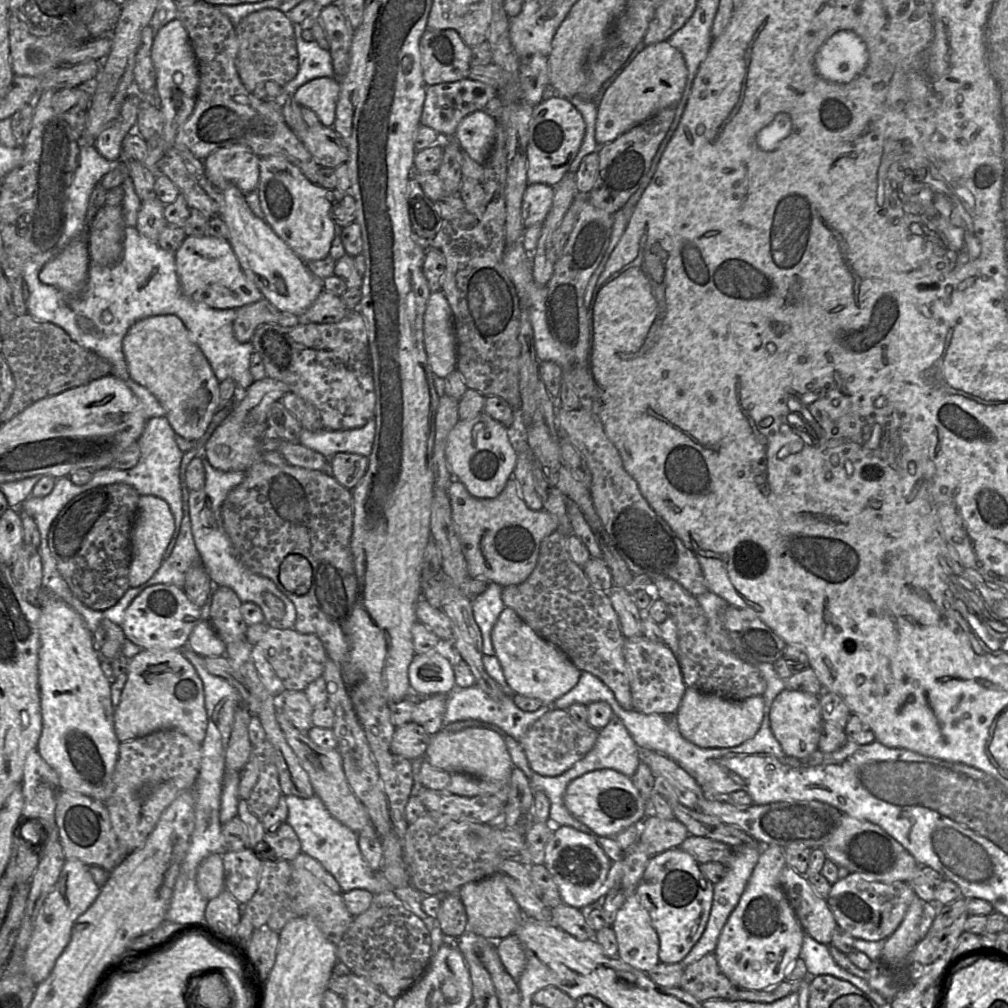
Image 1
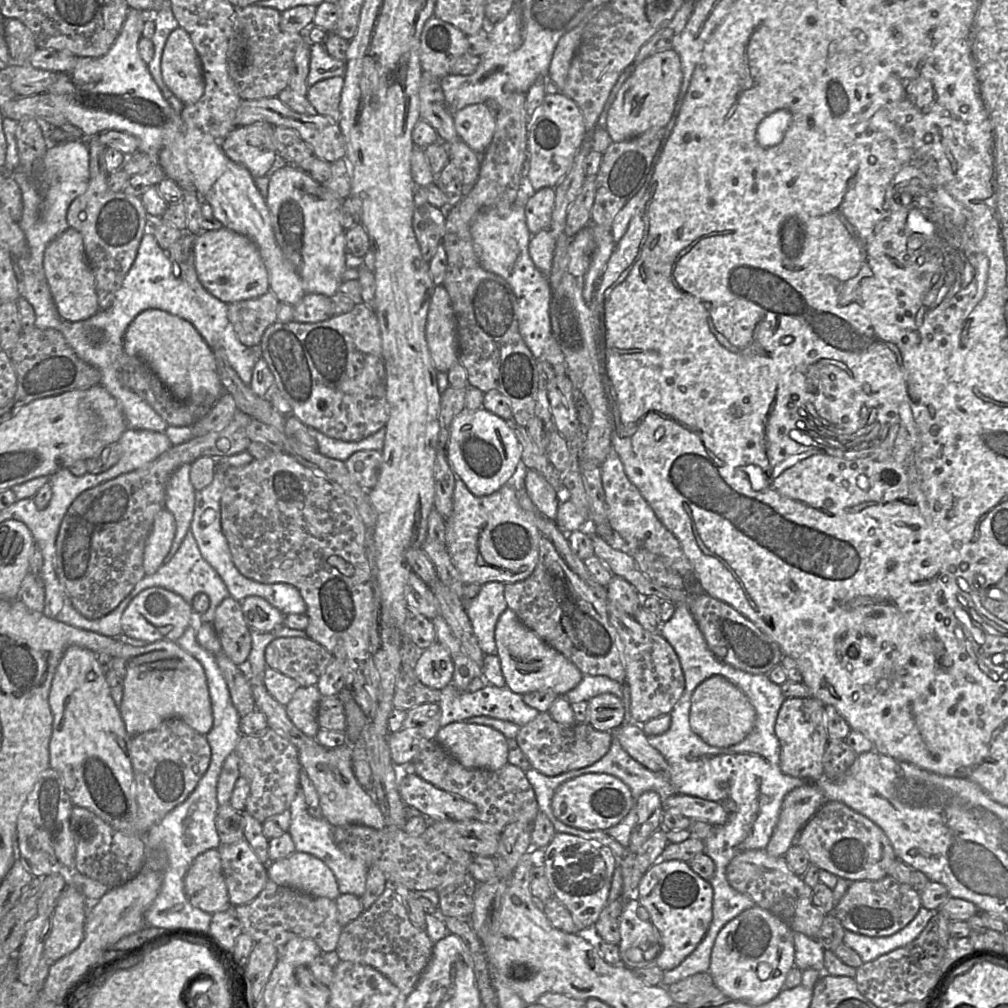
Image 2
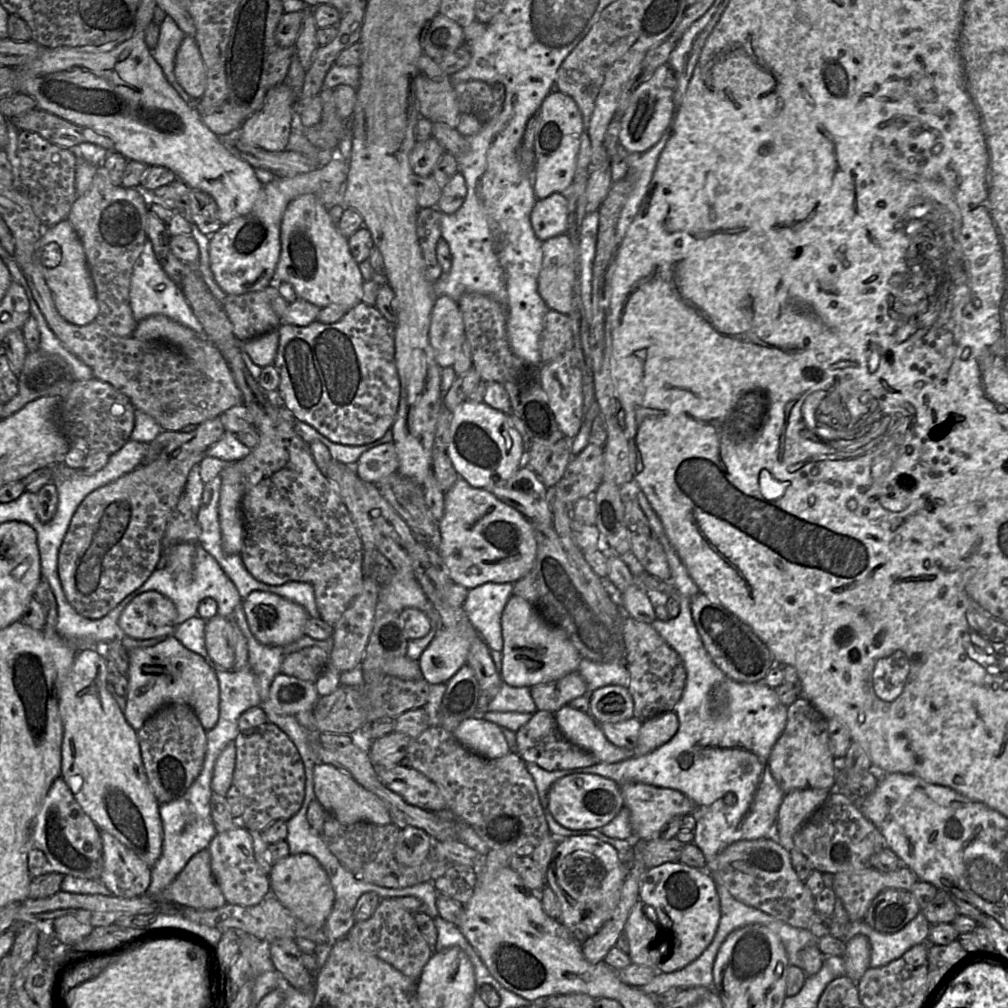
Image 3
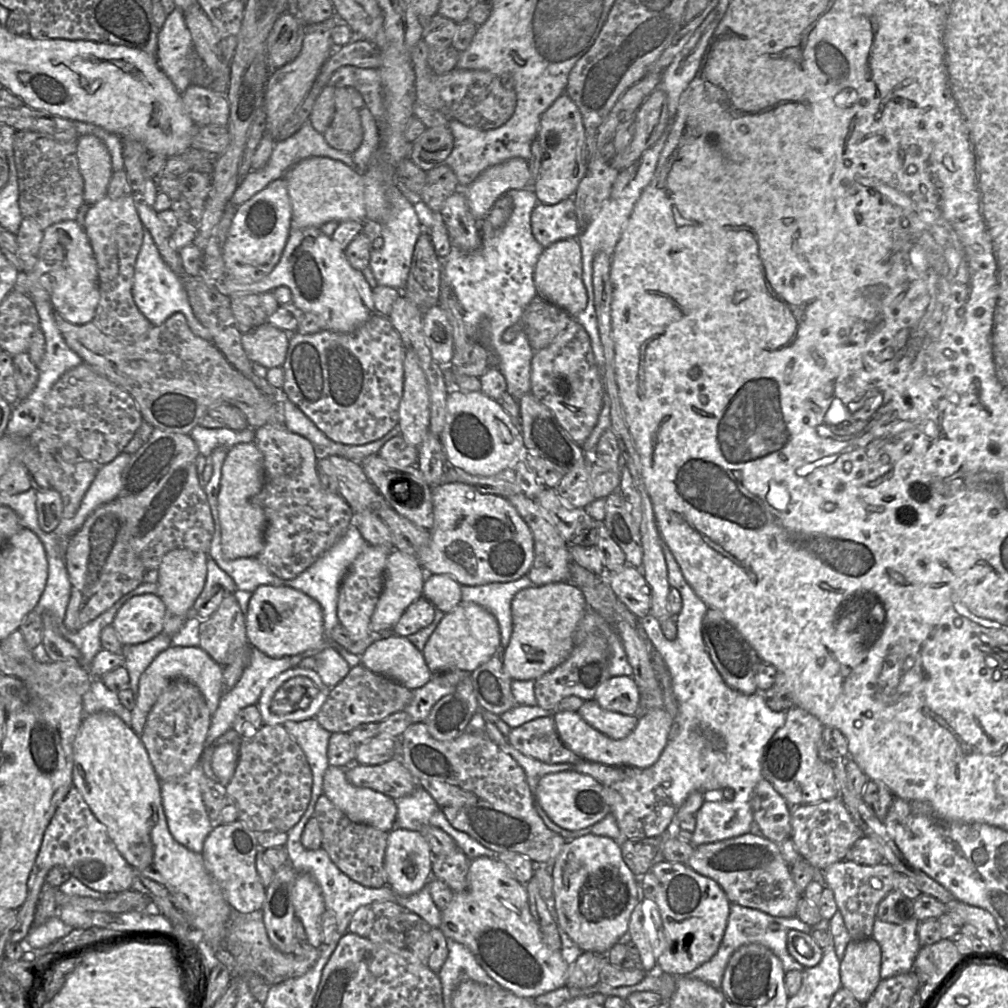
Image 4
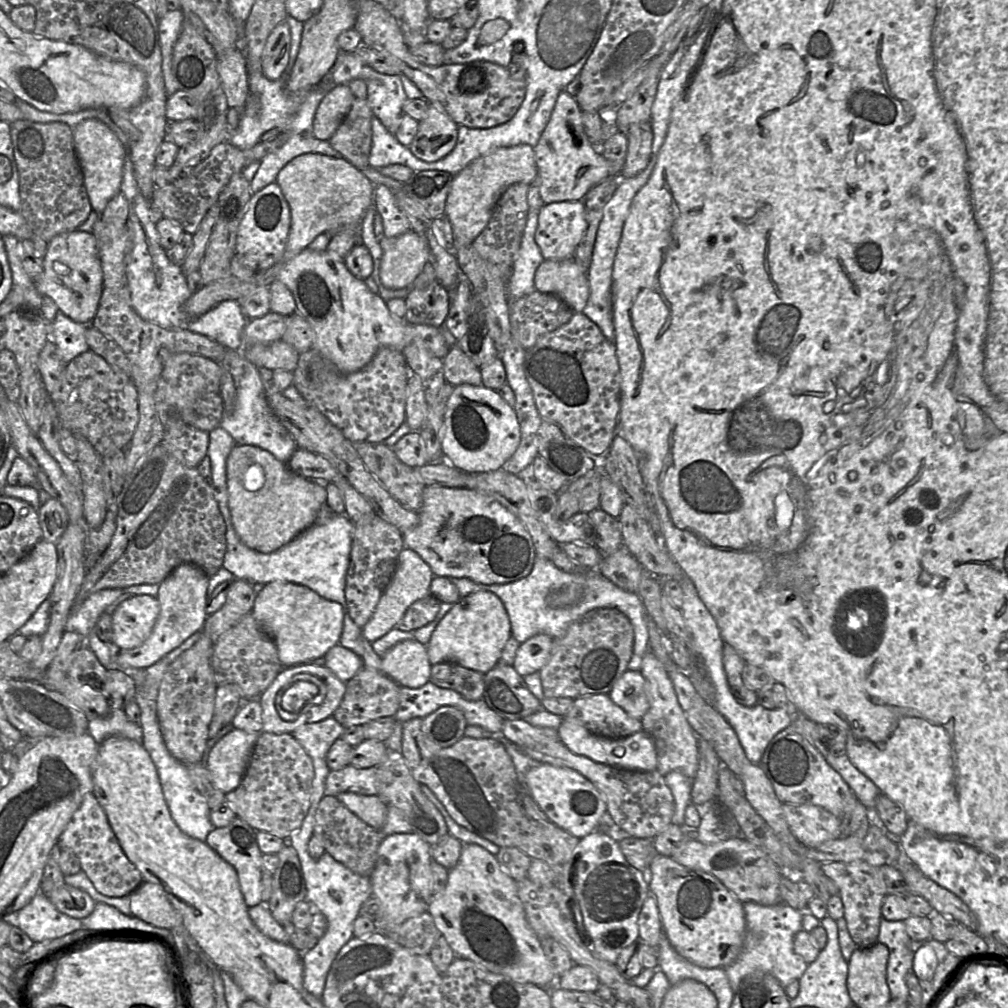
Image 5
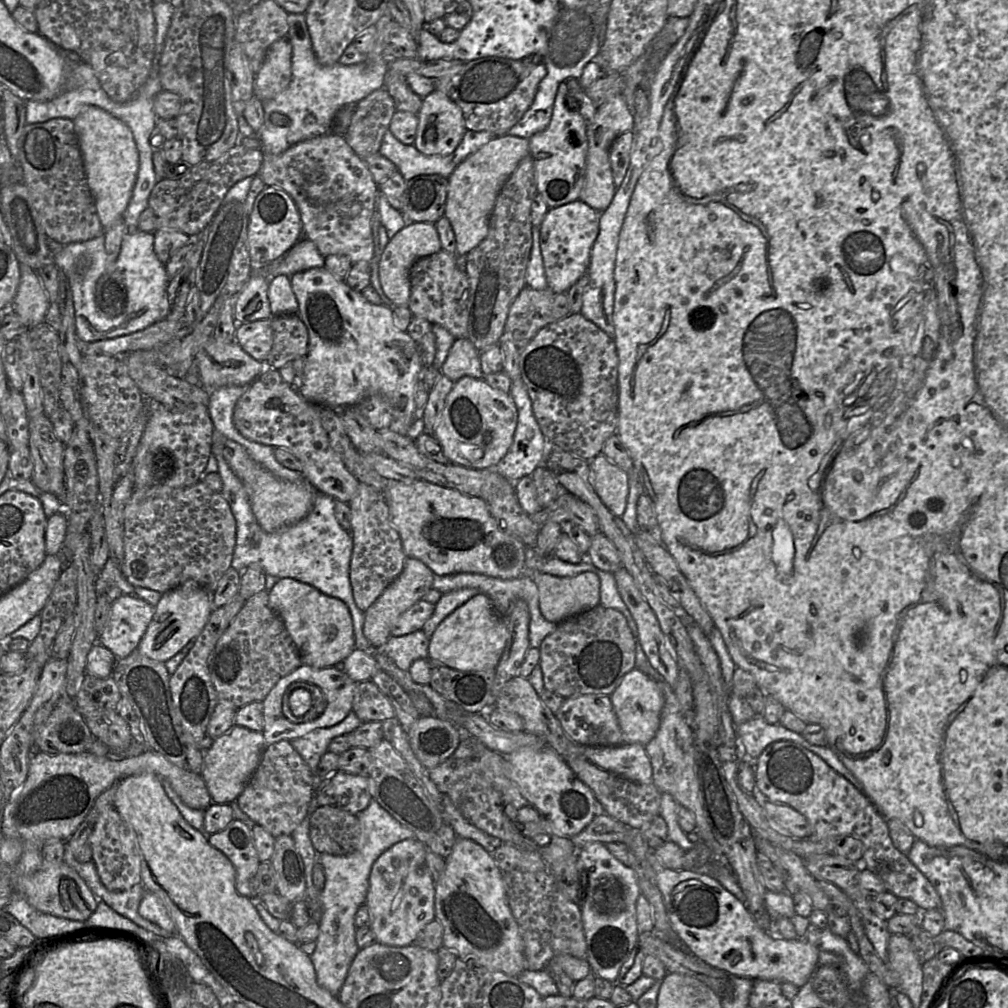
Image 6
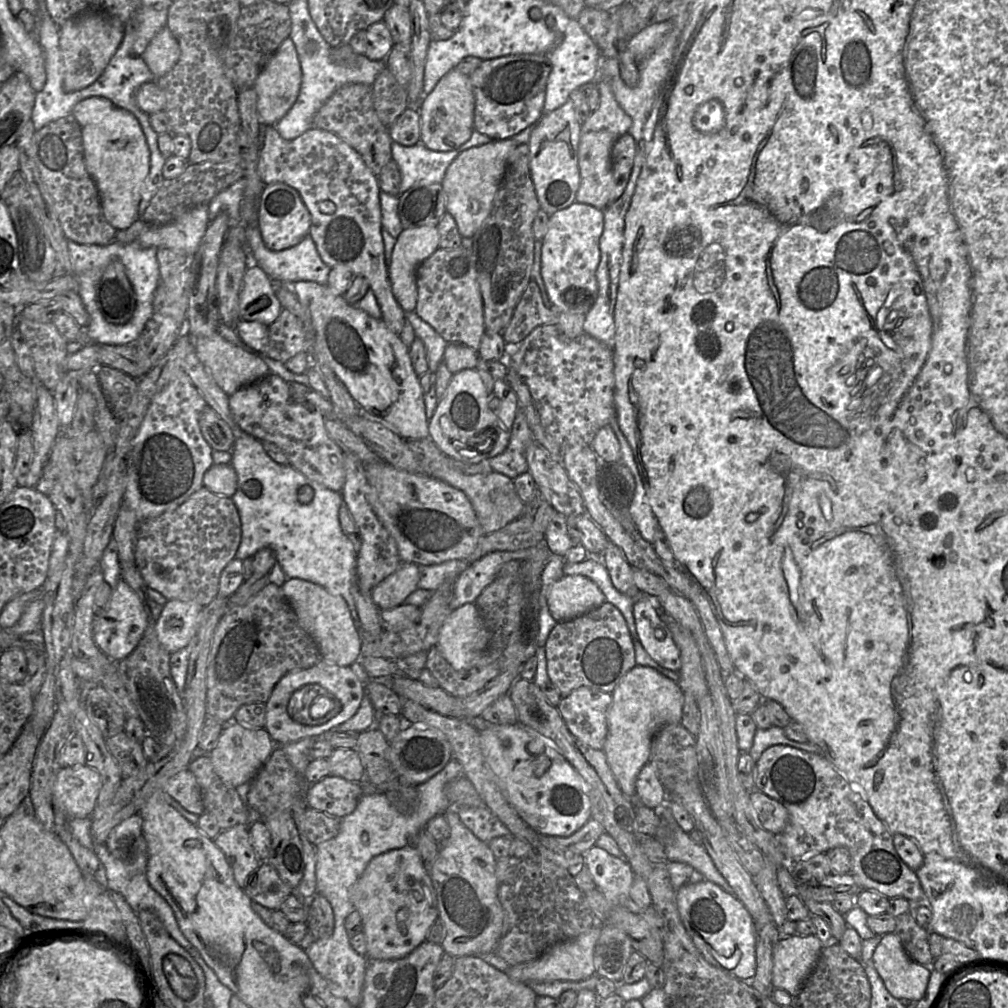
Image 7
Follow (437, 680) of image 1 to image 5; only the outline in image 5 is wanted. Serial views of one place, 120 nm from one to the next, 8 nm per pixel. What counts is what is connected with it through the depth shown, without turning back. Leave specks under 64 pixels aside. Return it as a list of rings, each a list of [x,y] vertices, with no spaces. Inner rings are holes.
[[[476,592],[460,598],[442,618],[426,646],[431,665],[449,662],[487,673],[495,667],[511,636],[510,622],[500,599],[491,592]]]

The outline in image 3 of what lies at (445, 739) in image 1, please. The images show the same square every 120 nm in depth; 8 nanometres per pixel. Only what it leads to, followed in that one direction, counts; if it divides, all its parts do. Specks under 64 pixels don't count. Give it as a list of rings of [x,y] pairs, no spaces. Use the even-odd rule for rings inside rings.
[[[470,717],[453,731],[454,738],[470,751],[487,759],[496,759],[509,753],[501,728],[482,718]]]

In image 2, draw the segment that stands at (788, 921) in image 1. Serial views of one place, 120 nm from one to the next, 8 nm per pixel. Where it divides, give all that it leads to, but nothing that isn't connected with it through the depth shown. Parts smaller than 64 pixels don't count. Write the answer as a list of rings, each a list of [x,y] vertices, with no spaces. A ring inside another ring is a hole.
[[[804,783],[789,792],[784,798],[778,823],[765,849],[767,853],[774,857],[785,856],[803,827],[824,803],[824,794],[815,783]],[[756,905],[729,921],[719,932],[711,953],[709,972],[714,984],[732,1001],[759,1006],[771,1001],[784,988],[786,977],[795,965],[794,931],[779,917]]]

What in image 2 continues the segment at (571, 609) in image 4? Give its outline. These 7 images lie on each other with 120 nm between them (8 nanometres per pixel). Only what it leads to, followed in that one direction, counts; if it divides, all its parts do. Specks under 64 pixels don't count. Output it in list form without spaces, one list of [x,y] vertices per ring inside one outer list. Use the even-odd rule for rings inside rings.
[[[510,608],[504,610],[496,623],[495,644],[506,686],[515,693],[552,690],[563,696],[582,679],[582,672],[569,659],[522,623]]]

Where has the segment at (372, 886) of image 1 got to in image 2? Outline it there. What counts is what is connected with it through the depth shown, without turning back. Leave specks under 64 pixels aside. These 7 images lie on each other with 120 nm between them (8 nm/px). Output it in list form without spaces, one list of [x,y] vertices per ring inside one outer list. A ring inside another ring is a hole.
[[[300,789],[289,809],[291,818],[288,832],[294,842],[296,852],[308,853],[323,861],[334,874],[340,894],[353,894],[359,898],[363,896],[369,867],[361,859],[346,855],[335,845],[334,826],[323,817],[314,818],[308,813],[304,794]]]

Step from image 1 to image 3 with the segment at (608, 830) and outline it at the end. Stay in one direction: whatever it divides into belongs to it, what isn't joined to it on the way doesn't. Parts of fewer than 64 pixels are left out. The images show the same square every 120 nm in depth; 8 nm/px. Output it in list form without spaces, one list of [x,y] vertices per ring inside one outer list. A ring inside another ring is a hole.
[[[577,773],[555,781],[548,792],[548,809],[554,820],[569,830],[599,829],[624,807],[620,785],[596,774]]]

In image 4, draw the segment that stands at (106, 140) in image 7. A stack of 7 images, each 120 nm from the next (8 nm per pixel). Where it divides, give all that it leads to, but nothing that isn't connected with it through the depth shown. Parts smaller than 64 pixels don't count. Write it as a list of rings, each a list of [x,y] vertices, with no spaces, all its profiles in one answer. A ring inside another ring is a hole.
[[[82,135],[77,139],[77,159],[84,181],[83,200],[92,205],[107,195],[113,173],[111,156],[101,139]]]

